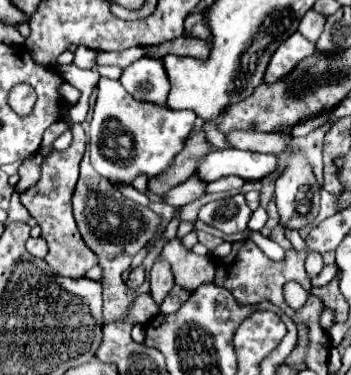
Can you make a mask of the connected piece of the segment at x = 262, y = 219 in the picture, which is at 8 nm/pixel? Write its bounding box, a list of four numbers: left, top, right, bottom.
[249,208,267,230]

